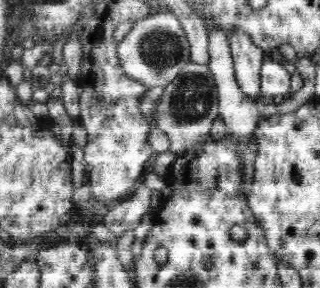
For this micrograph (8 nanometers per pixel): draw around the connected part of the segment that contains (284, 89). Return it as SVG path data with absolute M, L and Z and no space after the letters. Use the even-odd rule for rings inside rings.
M267 54L262 61L260 71L261 95L268 100L292 97L290 73L282 67L277 55Z

